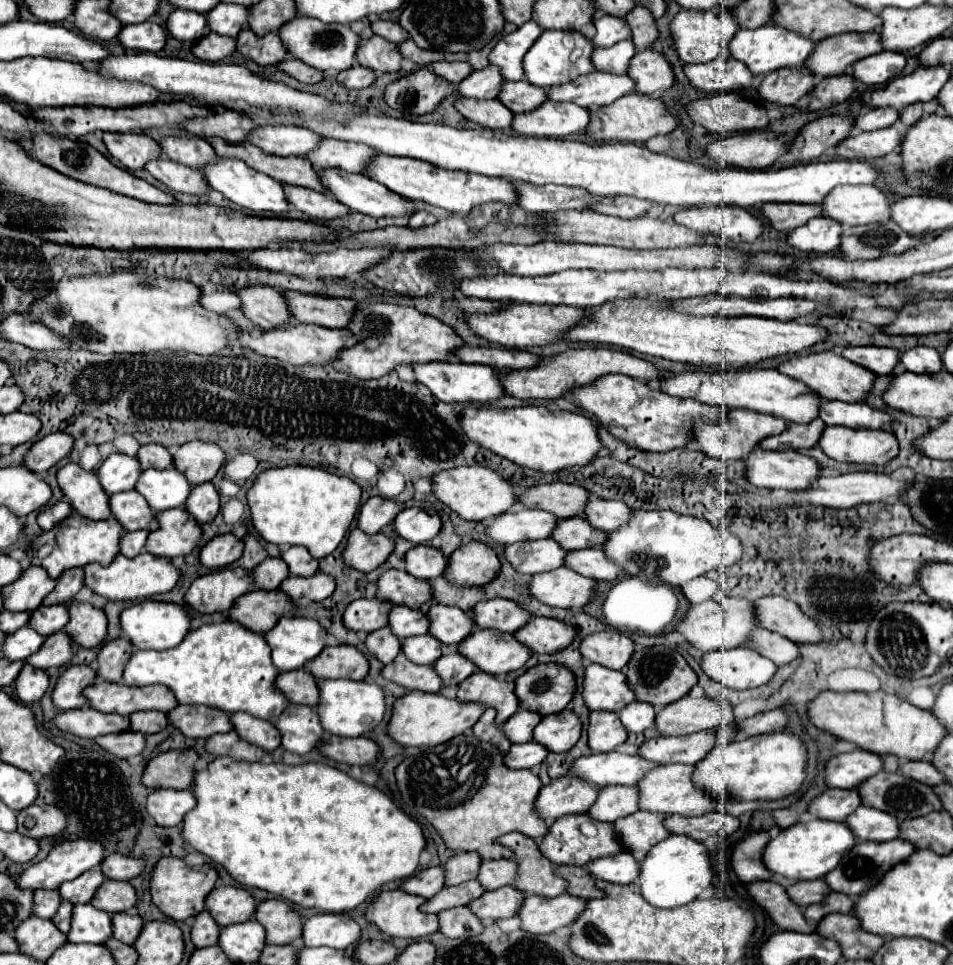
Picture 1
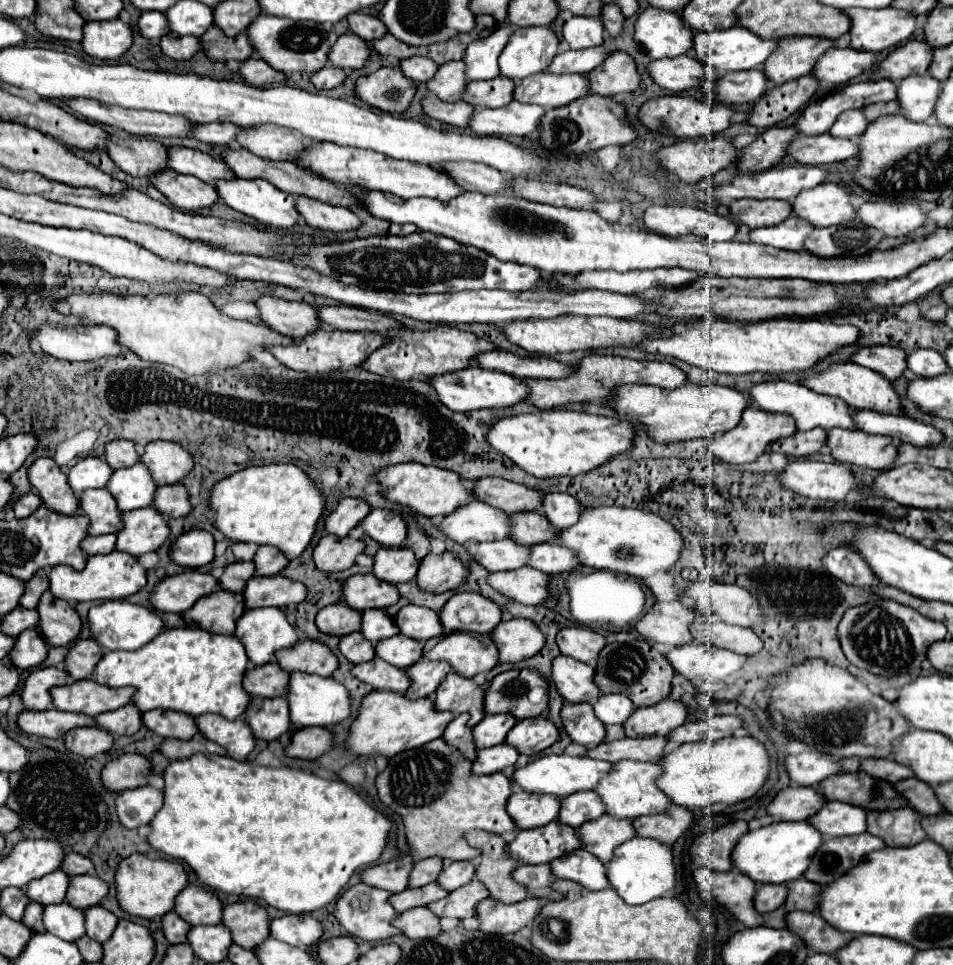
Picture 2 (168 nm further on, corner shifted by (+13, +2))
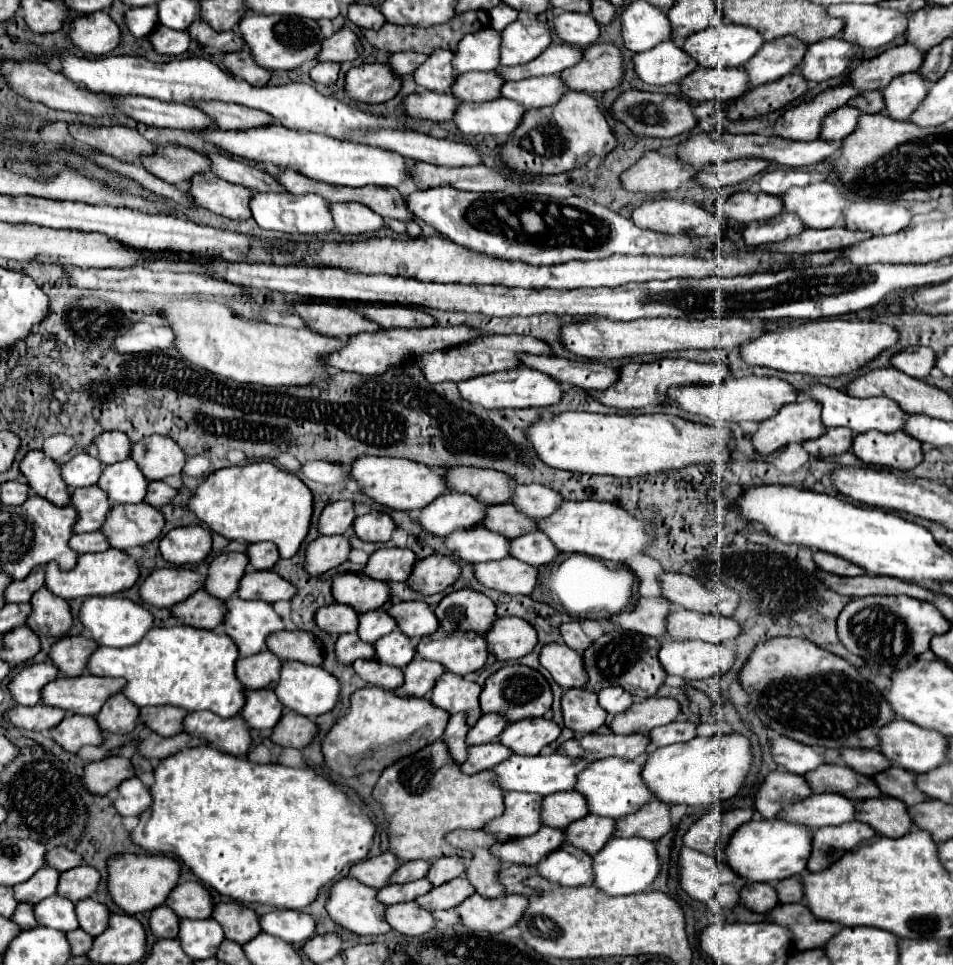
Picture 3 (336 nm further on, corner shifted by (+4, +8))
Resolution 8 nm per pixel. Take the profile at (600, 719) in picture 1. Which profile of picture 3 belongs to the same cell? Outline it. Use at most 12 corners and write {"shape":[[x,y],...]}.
{"shape":[[567,689],[561,699],[565,727],[595,733],[607,717],[597,695]]}

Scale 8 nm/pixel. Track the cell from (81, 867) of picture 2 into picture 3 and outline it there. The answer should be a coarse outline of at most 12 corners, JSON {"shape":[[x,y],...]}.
{"shape":[[53,847],[45,865],[61,871],[81,865],[71,849]]}

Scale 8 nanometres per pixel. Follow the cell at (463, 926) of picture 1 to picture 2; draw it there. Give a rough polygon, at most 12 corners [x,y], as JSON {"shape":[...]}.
{"shape":[[428,907],[408,909],[396,927],[412,939],[442,933],[440,919]]}

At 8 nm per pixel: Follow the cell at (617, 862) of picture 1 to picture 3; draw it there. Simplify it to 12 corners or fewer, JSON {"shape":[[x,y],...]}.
{"shape":[[561,847],[537,863],[537,873],[563,887],[593,879],[591,855]]}

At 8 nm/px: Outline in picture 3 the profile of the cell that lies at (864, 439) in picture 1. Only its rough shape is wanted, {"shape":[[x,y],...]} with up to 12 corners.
{"shape":[[869,431],[853,439],[865,465],[915,469],[921,441],[903,431]]}

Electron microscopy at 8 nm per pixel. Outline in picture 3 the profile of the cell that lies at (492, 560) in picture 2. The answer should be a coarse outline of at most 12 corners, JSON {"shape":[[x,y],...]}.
{"shape":[[485,527],[455,531],[445,547],[463,561],[509,557],[509,539]]}

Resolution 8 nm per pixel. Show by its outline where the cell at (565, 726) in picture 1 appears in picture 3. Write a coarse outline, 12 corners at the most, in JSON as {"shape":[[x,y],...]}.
{"shape":[[547,717],[509,723],[497,741],[515,755],[537,755],[559,725]]}

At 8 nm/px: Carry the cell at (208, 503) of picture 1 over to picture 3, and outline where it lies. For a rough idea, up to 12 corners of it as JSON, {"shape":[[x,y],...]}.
{"shape":[[149,481],[145,503],[161,509],[177,489],[163,481]]}

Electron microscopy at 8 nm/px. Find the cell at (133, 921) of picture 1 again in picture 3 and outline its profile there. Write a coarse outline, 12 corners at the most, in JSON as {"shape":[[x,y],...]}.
{"shape":[[87,897],[75,905],[79,927],[93,937],[109,923],[109,909]]}

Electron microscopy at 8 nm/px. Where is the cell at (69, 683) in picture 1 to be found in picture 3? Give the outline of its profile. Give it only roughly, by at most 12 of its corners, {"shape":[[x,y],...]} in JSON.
{"shape":[[53,663],[23,667],[7,685],[19,705],[41,701],[41,687],[59,669]]}

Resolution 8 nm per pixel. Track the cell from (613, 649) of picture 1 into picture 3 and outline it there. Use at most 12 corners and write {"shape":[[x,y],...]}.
{"shape":[[579,621],[561,625],[565,645],[577,653],[589,647],[591,639],[579,627]]}

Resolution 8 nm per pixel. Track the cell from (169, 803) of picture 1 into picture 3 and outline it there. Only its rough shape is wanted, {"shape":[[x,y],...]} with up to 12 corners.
{"shape":[[137,777],[117,787],[113,807],[123,817],[141,815],[151,803]]}

